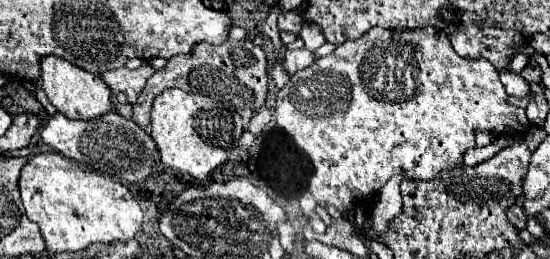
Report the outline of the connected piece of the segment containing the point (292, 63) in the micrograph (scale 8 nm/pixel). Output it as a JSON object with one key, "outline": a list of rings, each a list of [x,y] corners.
{"outline":[[[305,47],[293,49],[293,51],[287,51],[287,53],[285,53],[285,69],[287,69],[291,75],[293,75],[295,71],[299,71],[299,69],[309,67],[313,61],[315,61],[315,53],[309,51],[309,49],[305,49]]]}

